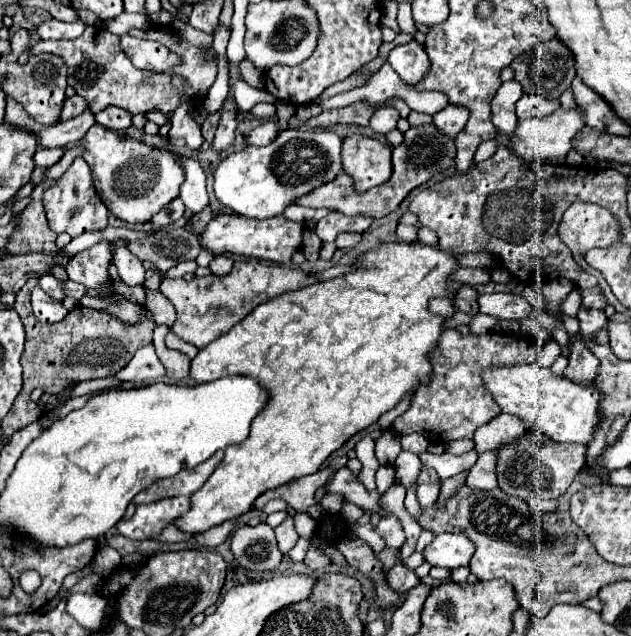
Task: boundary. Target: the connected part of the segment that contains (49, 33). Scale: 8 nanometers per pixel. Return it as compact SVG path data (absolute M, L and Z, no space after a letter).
M46 18L38 24L40 38L56 40L56 38L78 38L84 32L84 22L60 22L56 18Z

